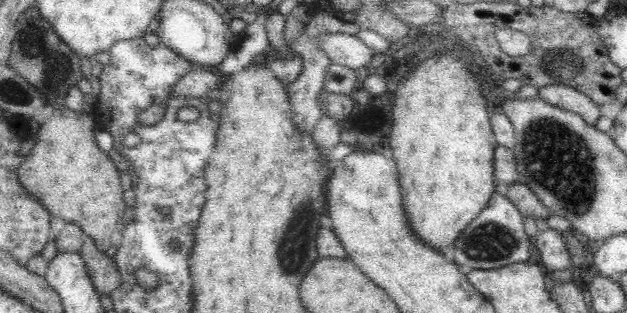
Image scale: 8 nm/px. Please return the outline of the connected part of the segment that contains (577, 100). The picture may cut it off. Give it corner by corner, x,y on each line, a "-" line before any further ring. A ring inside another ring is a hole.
546,85
537,90
537,97
544,103
574,113
590,125
596,125
601,117
598,106
577,89
565,85

